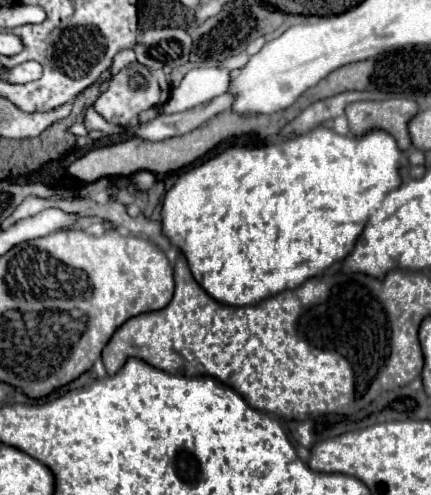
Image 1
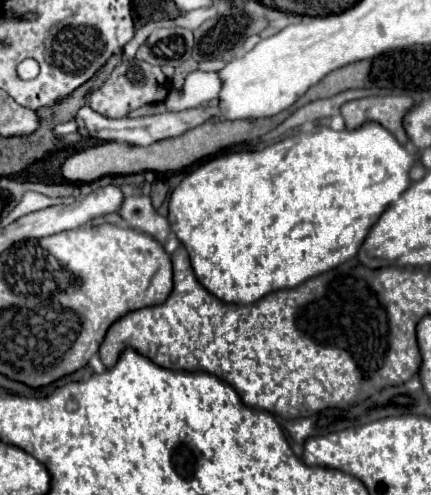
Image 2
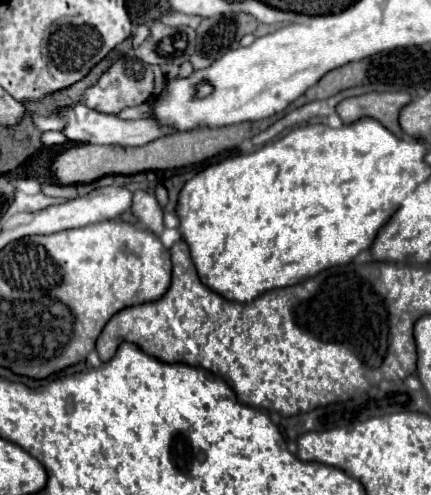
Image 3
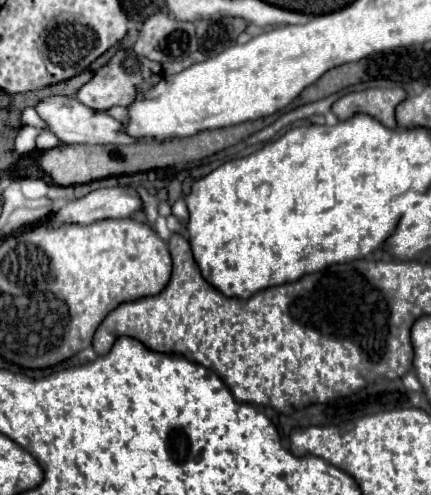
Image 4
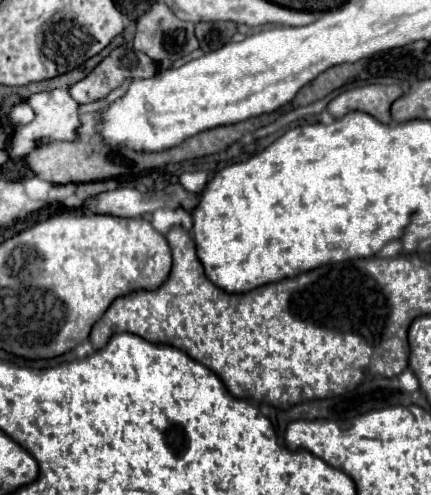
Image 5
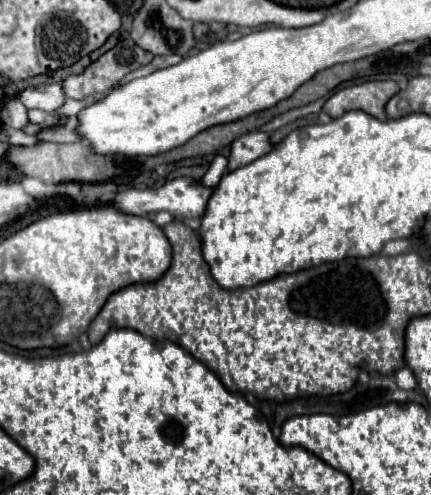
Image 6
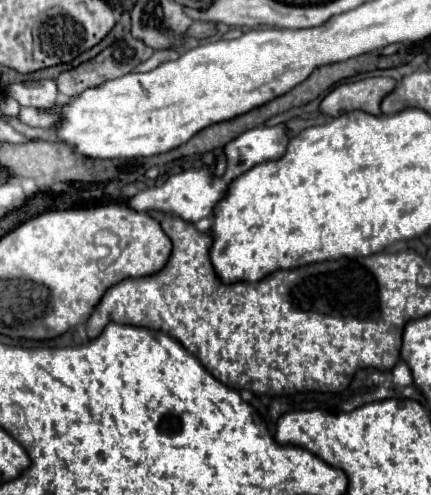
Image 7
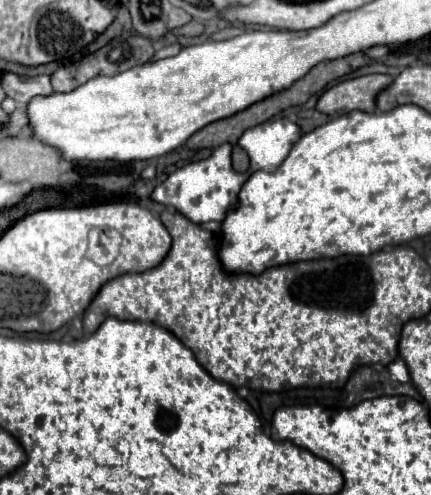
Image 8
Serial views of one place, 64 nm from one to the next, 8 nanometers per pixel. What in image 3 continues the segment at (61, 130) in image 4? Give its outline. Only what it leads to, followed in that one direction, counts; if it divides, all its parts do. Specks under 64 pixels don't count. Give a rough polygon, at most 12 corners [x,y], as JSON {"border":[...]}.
{"border":[[84,104],[62,110],[72,142],[144,146],[172,128]]}

